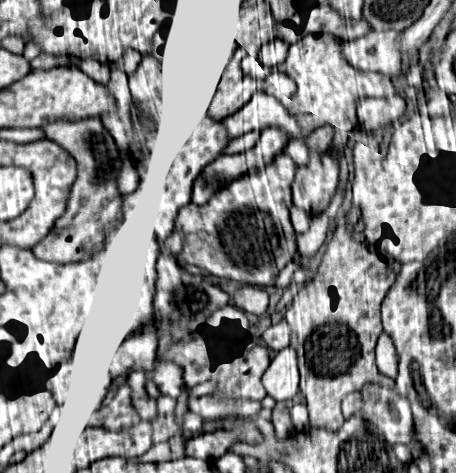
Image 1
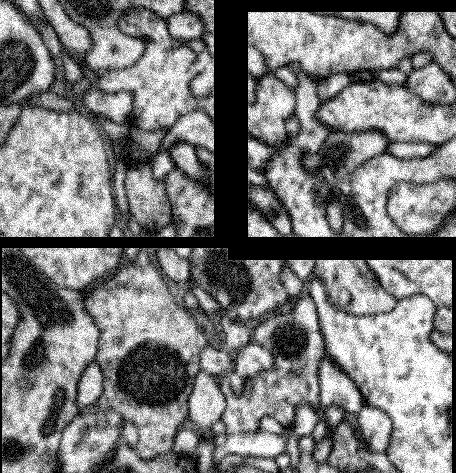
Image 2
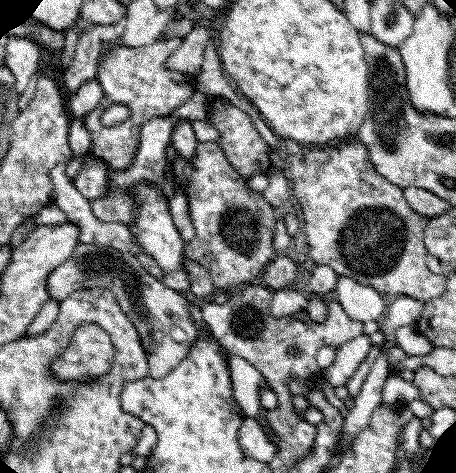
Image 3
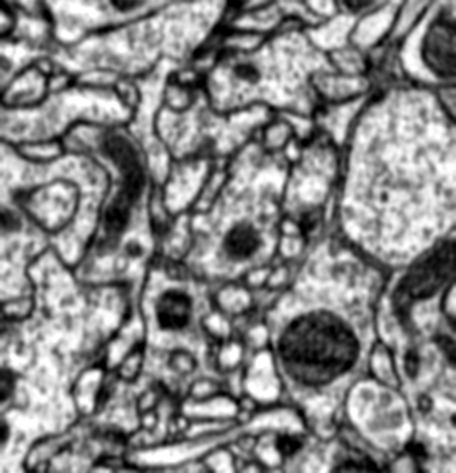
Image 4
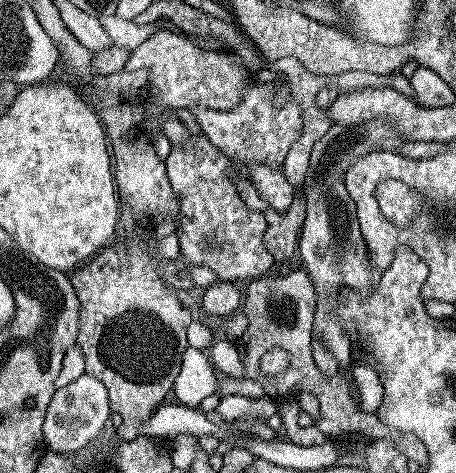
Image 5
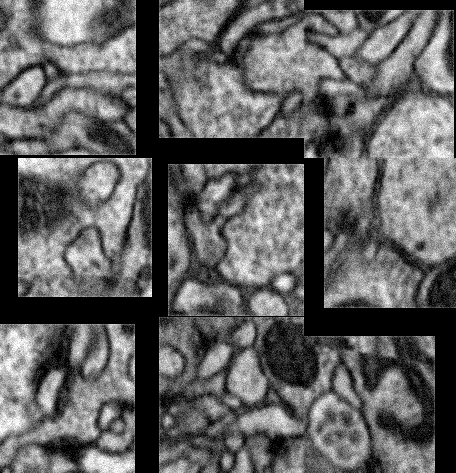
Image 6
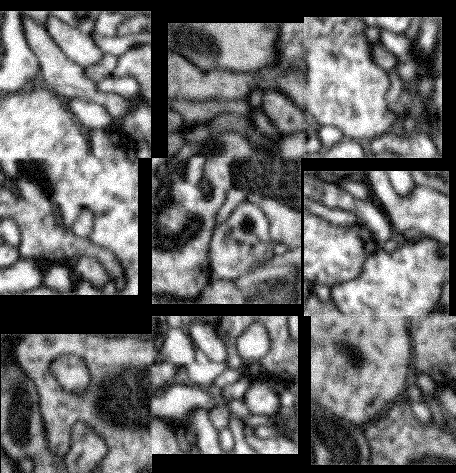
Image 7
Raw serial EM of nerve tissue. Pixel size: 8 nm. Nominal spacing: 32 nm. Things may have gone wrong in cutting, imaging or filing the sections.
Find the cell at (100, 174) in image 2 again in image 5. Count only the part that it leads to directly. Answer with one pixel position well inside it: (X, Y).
(46, 163)

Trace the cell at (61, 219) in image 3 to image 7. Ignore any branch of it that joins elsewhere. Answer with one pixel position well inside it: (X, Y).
(397, 290)

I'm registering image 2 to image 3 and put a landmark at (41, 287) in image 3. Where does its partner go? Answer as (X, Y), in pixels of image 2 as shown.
(392, 128)

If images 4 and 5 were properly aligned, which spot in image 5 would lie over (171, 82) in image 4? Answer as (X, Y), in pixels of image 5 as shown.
(284, 82)

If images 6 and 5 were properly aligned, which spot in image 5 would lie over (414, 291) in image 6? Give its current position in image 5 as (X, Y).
(79, 297)

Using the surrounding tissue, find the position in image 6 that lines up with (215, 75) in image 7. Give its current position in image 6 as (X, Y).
(91, 51)

